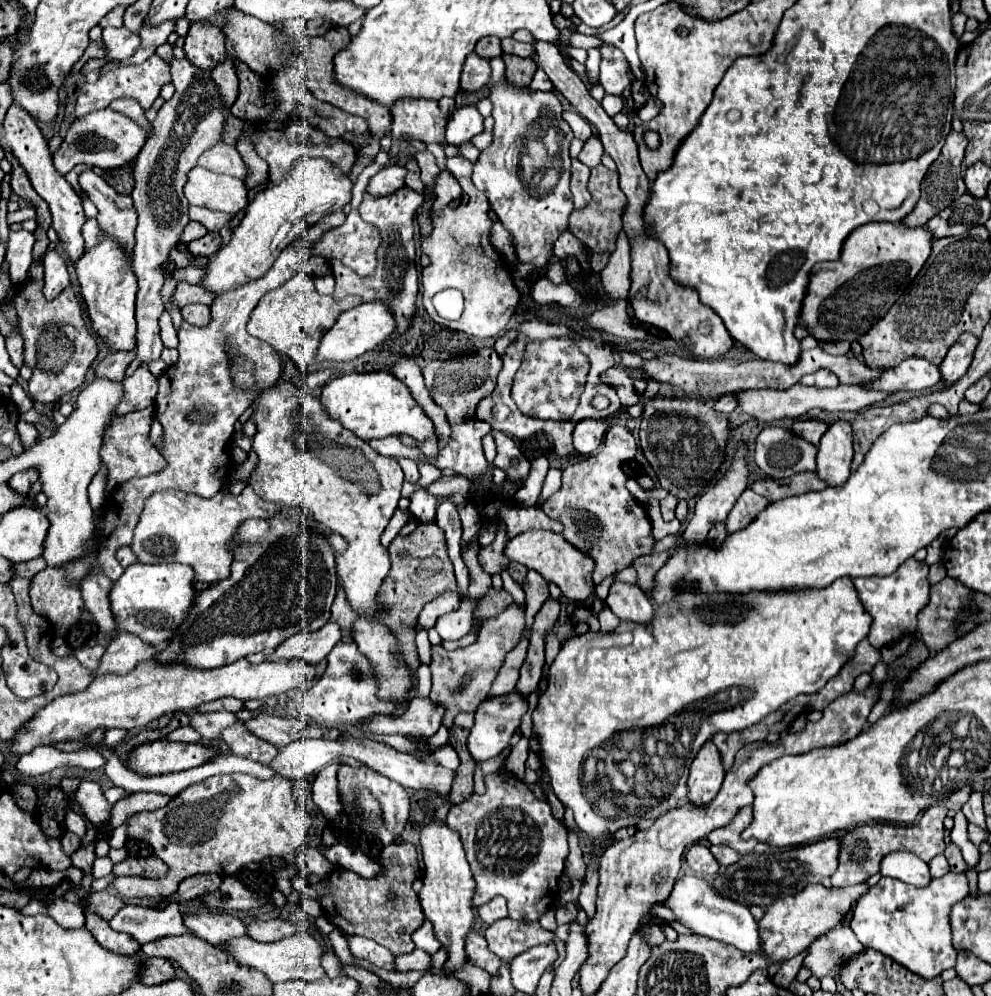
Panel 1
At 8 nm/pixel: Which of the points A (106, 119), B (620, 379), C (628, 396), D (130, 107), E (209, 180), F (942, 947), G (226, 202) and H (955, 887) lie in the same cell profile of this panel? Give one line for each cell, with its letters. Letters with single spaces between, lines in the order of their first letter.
A
B C
D
E G
F H

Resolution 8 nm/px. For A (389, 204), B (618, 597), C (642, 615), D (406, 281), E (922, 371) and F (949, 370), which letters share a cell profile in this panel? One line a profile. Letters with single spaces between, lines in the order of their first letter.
A D
B C
E
F

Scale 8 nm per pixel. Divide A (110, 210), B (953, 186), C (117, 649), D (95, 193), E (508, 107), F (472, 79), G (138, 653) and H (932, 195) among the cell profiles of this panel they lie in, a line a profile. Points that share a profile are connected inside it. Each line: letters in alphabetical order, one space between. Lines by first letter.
A D
B H
C G
E
F

